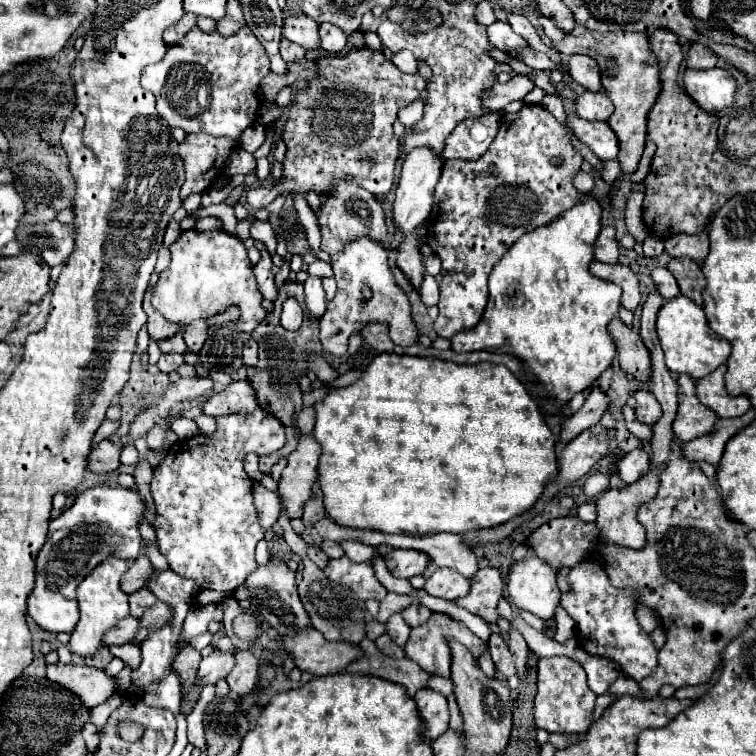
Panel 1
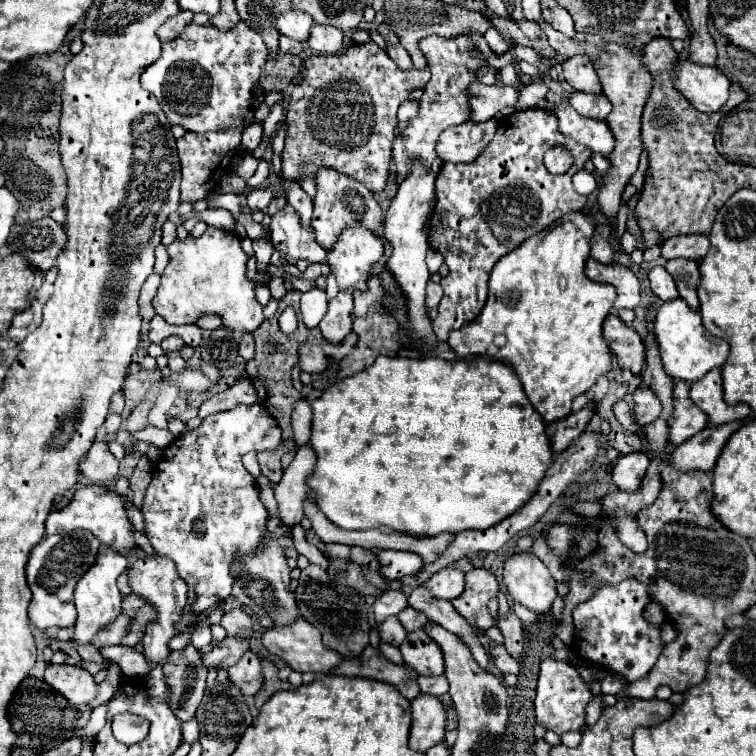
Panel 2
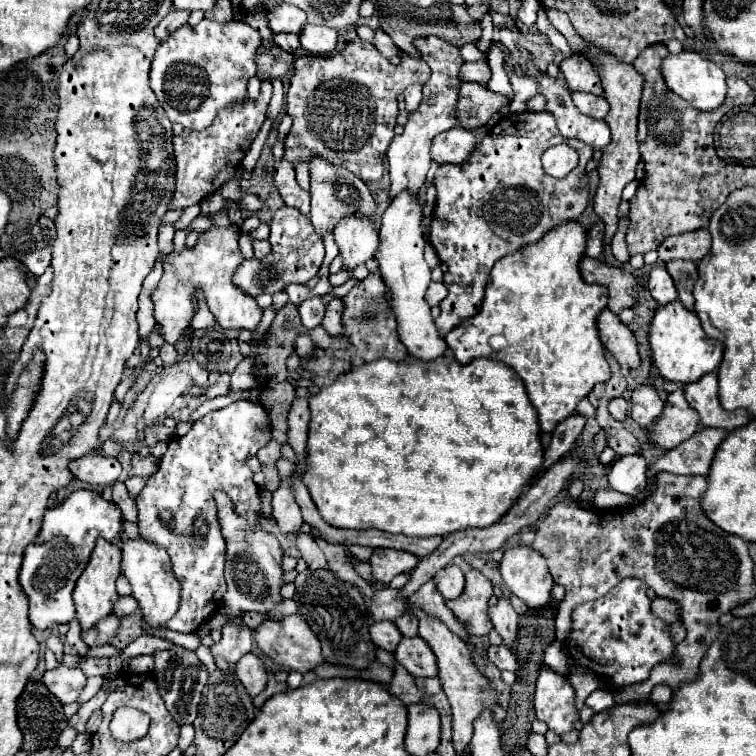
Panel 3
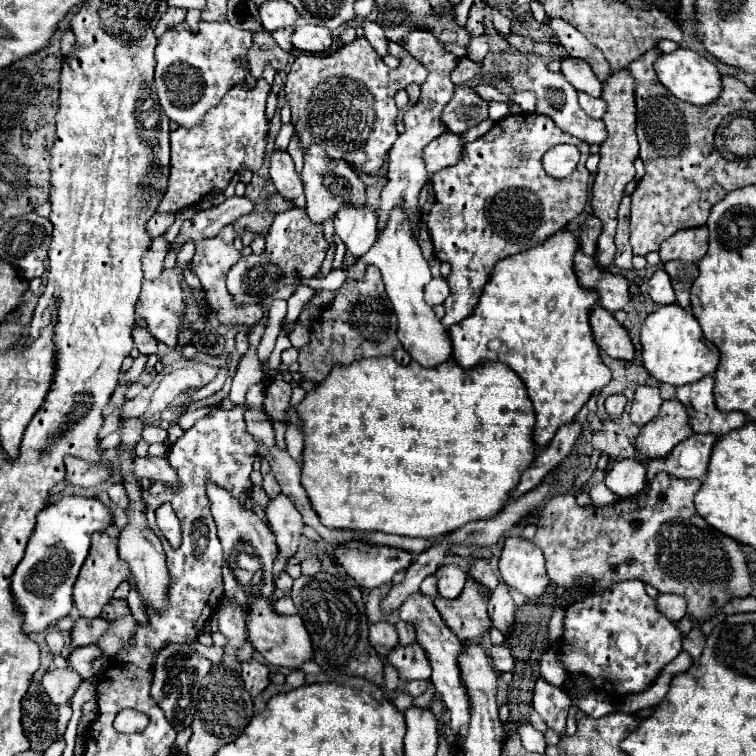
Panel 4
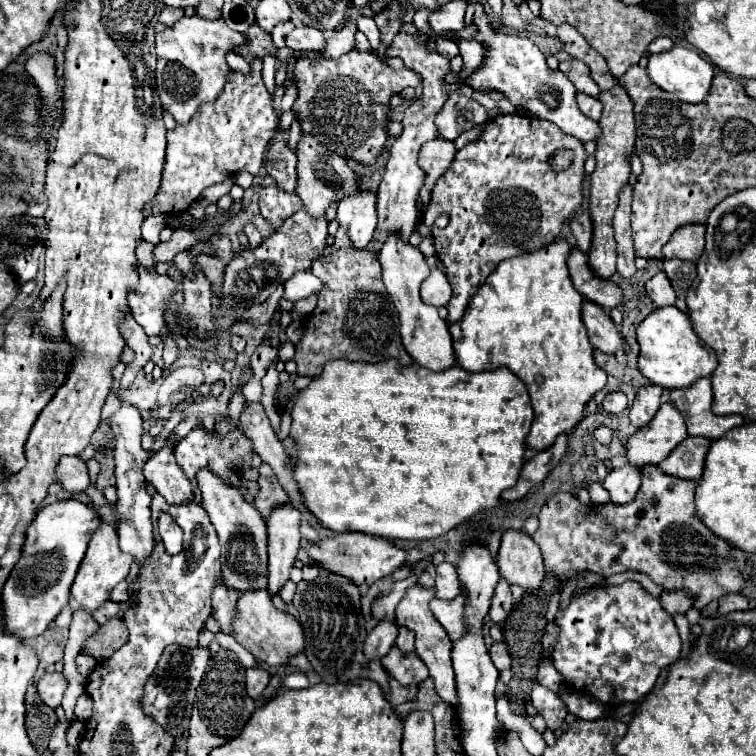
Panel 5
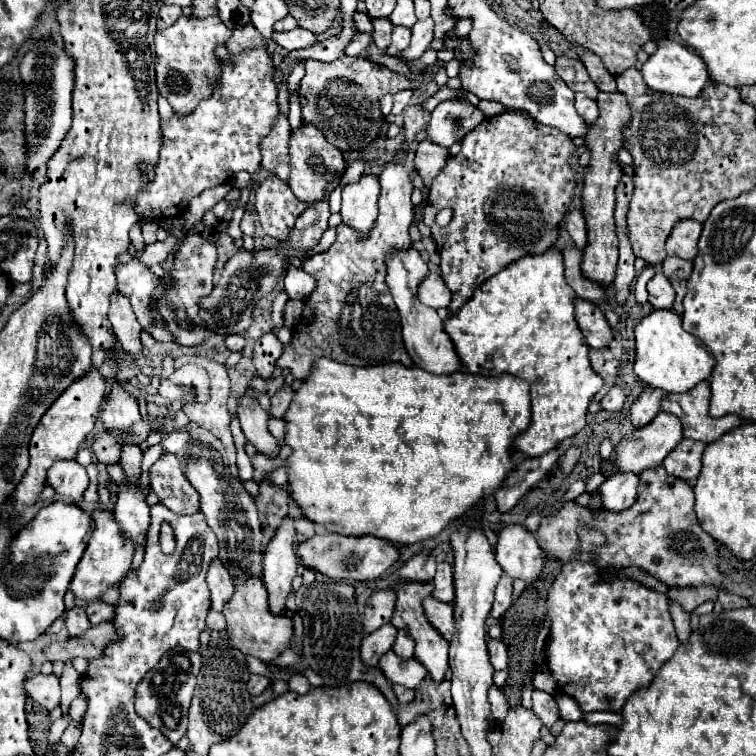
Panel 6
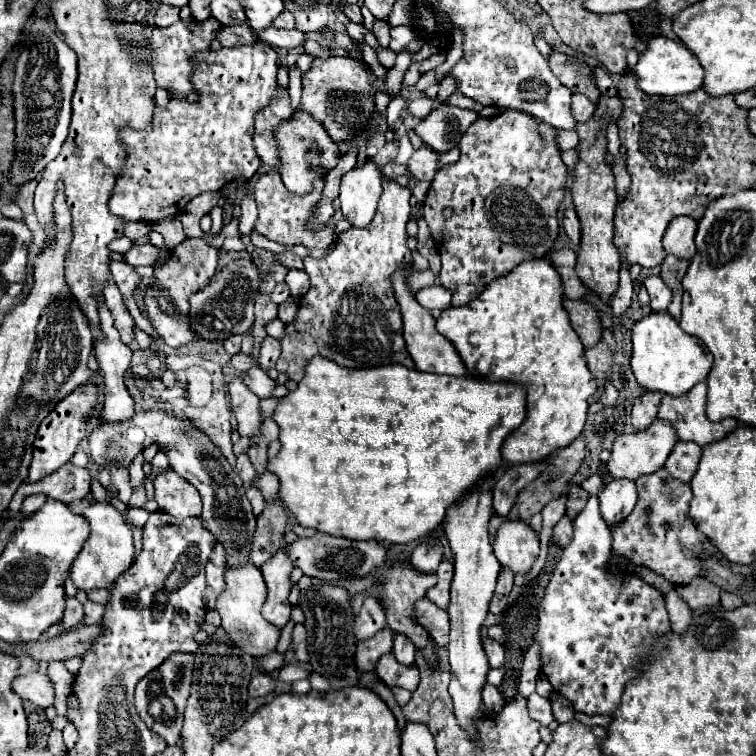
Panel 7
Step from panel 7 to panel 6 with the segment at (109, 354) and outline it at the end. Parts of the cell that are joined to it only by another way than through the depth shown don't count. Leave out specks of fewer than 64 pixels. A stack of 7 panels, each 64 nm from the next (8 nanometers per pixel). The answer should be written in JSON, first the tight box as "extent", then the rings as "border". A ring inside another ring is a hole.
{"extent":[100,382,140,432],"border":[[[112,382],[110,390],[106,394],[106,404],[100,414],[102,422],[110,430],[122,430],[126,432],[136,420],[140,420],[138,402],[132,394],[128,394],[120,382]]]}

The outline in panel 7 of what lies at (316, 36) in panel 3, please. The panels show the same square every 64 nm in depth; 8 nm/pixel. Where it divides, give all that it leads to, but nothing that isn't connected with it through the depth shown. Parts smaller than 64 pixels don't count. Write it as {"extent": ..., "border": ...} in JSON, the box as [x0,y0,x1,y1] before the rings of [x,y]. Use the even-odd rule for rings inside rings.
{"extent":[254,24,306,48],"border":[[[274,24],[272,26],[268,26],[266,30],[260,30],[260,32],[256,32],[254,30],[254,34],[256,34],[256,38],[260,40],[260,42],[268,42],[270,46],[276,46],[276,48],[296,48],[298,44],[302,44],[304,40],[306,40],[306,34],[304,32],[300,32],[300,30],[278,30]]]}

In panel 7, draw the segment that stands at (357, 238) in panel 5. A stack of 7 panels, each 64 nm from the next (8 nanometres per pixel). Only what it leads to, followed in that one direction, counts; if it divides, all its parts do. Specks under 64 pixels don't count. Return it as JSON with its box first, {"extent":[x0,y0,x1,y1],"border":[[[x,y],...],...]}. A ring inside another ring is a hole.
{"extent":[340,160,380,226],"border":[[[366,160],[362,166],[356,164],[342,176],[340,182],[340,202],[344,218],[354,226],[368,226],[376,212],[380,194],[380,168],[372,160]]]}

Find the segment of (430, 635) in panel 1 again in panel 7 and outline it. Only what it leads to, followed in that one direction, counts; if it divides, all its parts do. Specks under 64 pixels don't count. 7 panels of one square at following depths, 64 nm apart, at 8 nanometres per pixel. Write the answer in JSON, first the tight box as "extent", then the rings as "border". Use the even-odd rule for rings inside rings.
{"extent":[374,654,420,692],"border":[[[384,654],[378,660],[378,664],[374,668],[374,674],[388,688],[400,686],[400,688],[406,688],[410,692],[418,686],[418,680],[420,680],[420,672],[418,672],[416,666],[400,666],[392,654]]]}

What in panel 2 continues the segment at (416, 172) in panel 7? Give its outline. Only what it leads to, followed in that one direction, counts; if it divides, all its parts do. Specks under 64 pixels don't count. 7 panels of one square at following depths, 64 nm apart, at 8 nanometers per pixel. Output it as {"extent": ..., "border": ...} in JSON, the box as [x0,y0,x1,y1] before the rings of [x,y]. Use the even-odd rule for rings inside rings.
{"extent":[436,120,496,162],"border":[[[466,120],[460,126],[452,126],[440,134],[436,142],[436,154],[440,160],[450,162],[472,162],[488,146],[496,134],[496,120],[474,124]]]}

